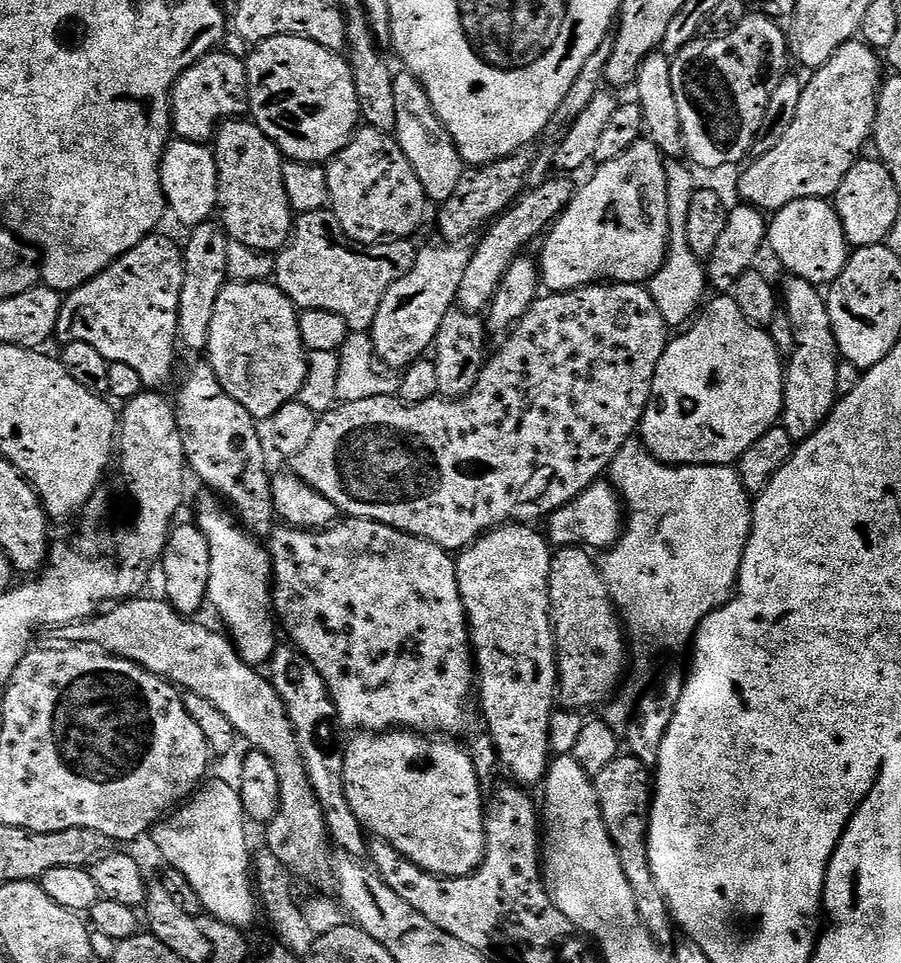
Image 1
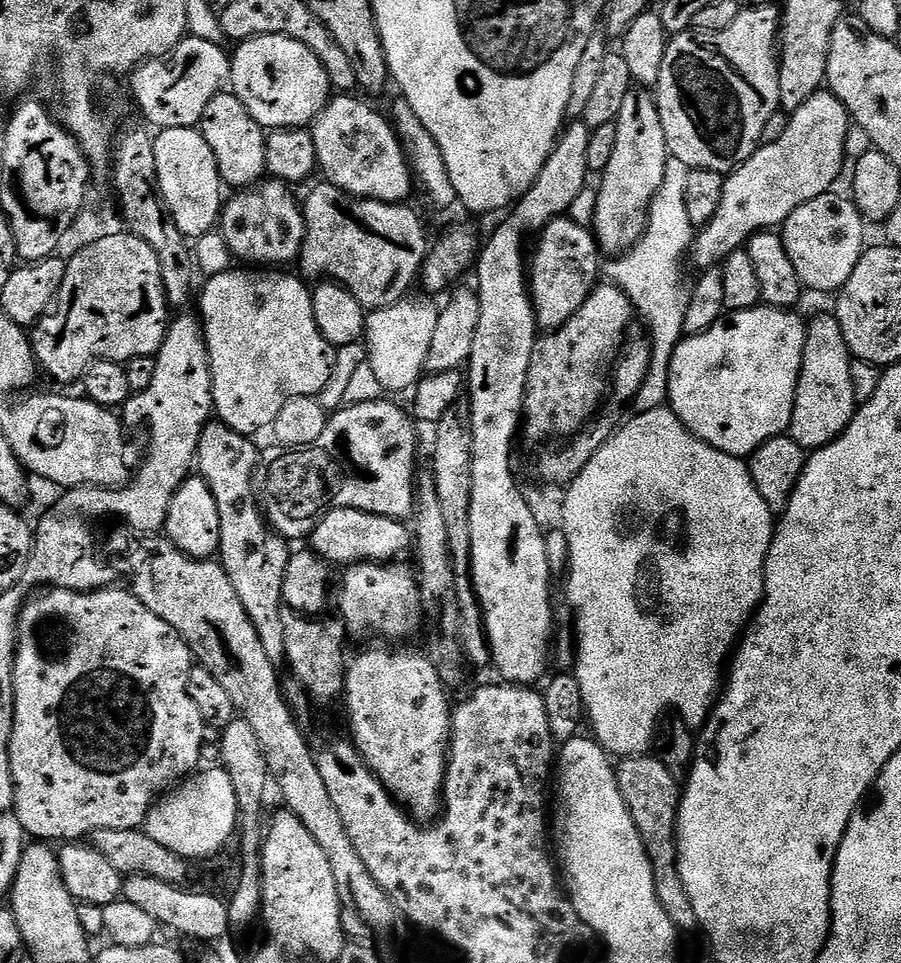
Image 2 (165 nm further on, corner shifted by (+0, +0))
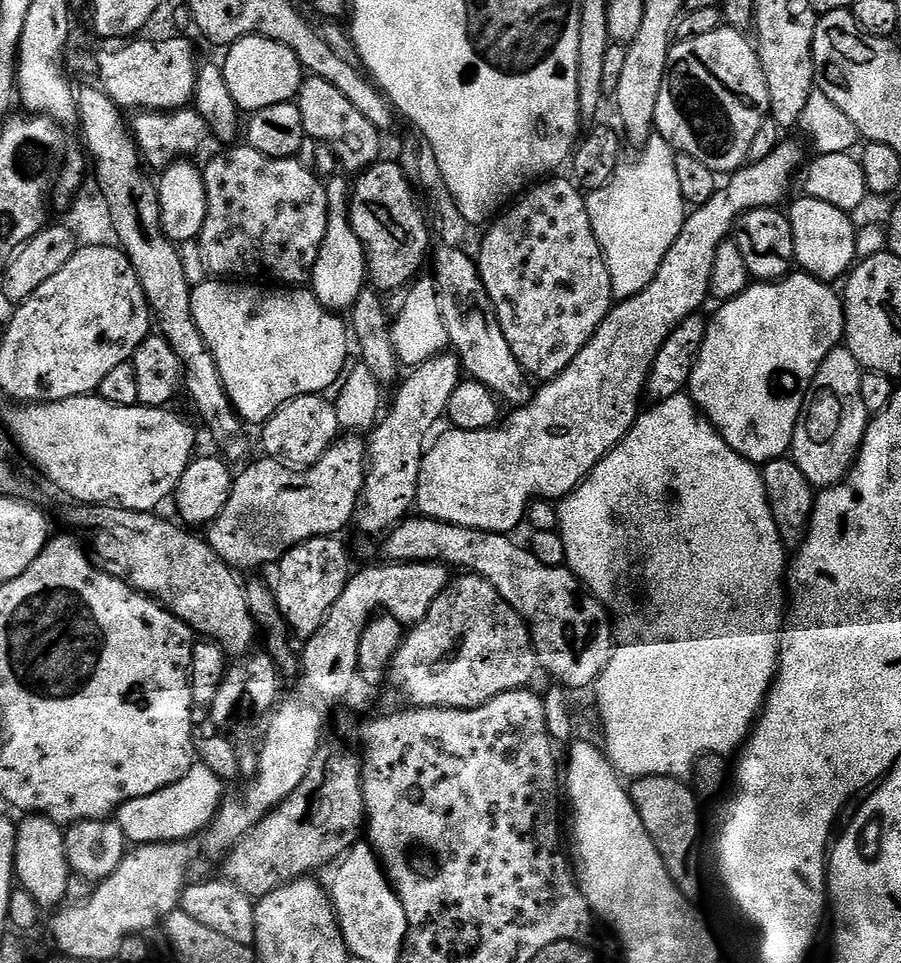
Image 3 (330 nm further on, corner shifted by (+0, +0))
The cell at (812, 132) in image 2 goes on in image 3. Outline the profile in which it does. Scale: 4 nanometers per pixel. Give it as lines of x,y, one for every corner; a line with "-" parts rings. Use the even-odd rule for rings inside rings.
781,142
770,158
762,158
762,162
757,164
745,163
743,168
737,168
729,179
732,181
728,184
728,196
718,190
710,202
693,207
685,215
682,230
674,246
666,250
666,258
662,258
662,266
658,266
658,274
654,274
650,286
621,299
624,301
613,307
574,360
560,375
541,383
528,404
517,407
512,412
513,416
499,426
469,432
453,427
450,432
442,433
436,445
433,448
431,445
424,453
416,483
415,511
420,516
447,524
512,534
519,524
525,523
526,509
531,501
539,498
545,502
556,502
571,494
594,470
594,466
598,466
600,459
632,428
642,408
640,400
652,359
658,350
662,350
662,342
670,338
673,330
687,316
697,315
704,299
709,299
708,280
712,277
718,246
733,235
736,218
755,208
779,205
779,200
788,192
788,179
796,167
801,167
799,164
799,150
788,142

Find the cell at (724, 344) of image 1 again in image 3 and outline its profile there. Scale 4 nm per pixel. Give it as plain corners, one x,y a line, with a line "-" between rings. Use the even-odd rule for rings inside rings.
789,274
782,280
775,282
753,283
745,292
738,294
732,300
723,301
716,312
716,317
708,320
706,338
702,342
702,350
696,359
696,365
692,371
691,378
688,379
687,391
690,393
696,407
708,421
716,427
716,432
723,440
732,447
742,458
746,458
752,464
763,466
770,460
779,460
787,457
792,451
792,439
796,423
800,417
800,411
804,409
804,398
808,394
808,387
812,384
814,374
818,374
818,366
826,358
826,354
841,347
844,339
844,302
838,295
835,287
829,286
825,281
818,280
814,276
807,274

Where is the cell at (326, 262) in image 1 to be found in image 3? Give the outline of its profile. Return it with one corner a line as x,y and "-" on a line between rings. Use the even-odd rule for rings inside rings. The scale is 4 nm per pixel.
377,162
355,177
357,180
354,180
350,192
351,222
353,232
364,248
367,279
374,282
372,284
380,290
403,289
417,275
415,272
423,266
424,260
426,264
430,252
430,227
425,209
420,209
420,204
416,201
417,193
406,179
399,163
384,163

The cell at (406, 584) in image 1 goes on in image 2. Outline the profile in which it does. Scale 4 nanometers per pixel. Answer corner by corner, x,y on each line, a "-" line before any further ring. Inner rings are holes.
404,563
353,564
343,569
344,585
338,588
338,611
344,617
344,627
349,633
377,632
388,640
404,640
419,626
422,613
417,573
411,563

